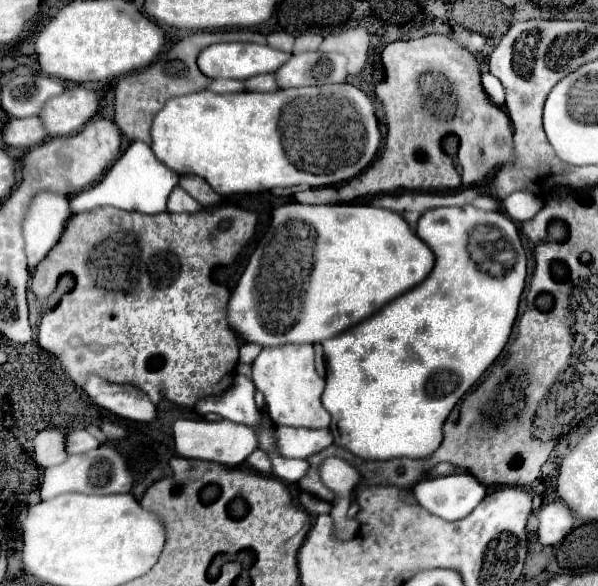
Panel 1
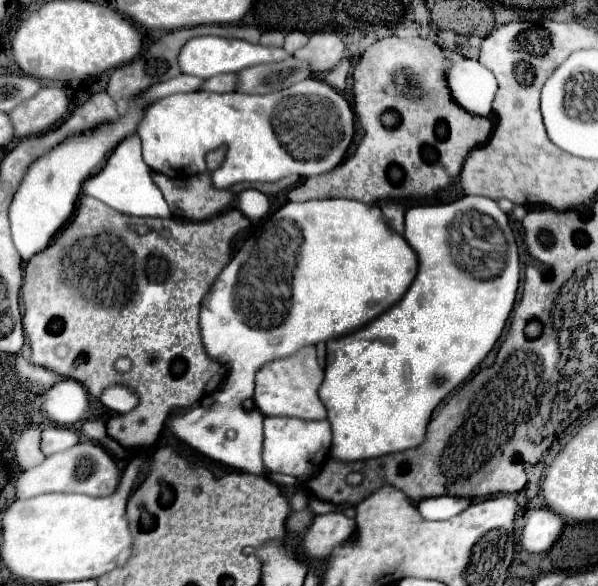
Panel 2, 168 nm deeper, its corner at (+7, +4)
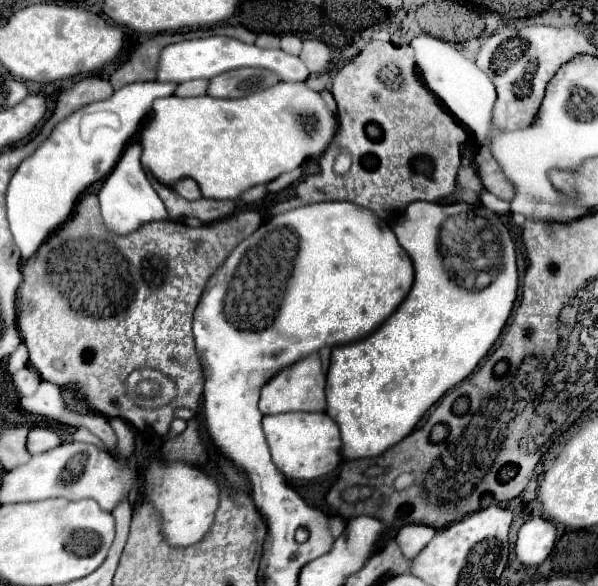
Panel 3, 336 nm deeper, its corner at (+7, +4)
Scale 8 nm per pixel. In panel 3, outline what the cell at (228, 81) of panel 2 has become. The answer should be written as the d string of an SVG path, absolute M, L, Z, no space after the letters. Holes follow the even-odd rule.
M196 79L196 81L186 81L186 83L180 83L174 91L174 95L180 95L180 97L188 97L188 95L204 95L208 89L208 81L206 79Z

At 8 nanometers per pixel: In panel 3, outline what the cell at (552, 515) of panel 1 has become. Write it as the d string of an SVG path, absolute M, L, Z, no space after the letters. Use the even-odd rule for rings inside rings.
M534 517L526 521L518 531L518 539L514 545L516 559L526 567L536 567L552 553L554 543L556 543L554 523L542 517Z

